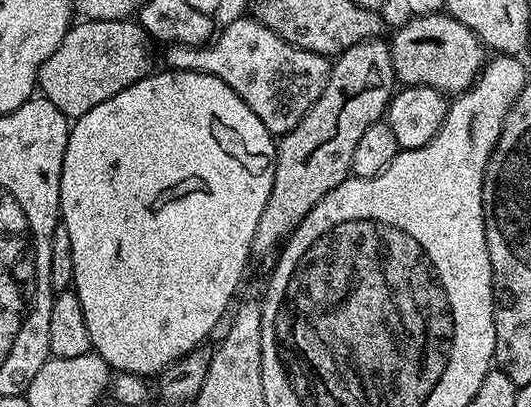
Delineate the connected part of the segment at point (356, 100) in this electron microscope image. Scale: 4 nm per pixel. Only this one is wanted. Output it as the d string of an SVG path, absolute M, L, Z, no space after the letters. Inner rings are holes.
M383 37L354 44L331 63L328 83L317 102L292 131L279 139L274 184L270 200L262 208L258 228L254 228L253 255L268 254L275 242L283 243L325 194L334 192L338 184L350 177L354 144L358 144L370 124L385 117L397 86L392 47Z

